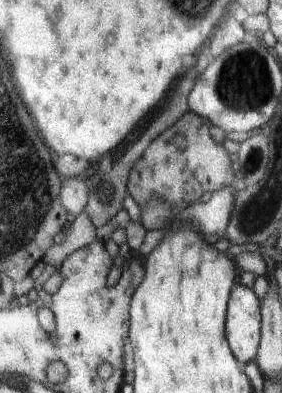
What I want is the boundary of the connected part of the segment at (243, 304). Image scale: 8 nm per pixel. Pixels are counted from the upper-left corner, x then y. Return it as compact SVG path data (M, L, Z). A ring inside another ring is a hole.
M236 283L228 313L228 338L233 351L243 364L260 354L263 339L263 303L253 289Z

